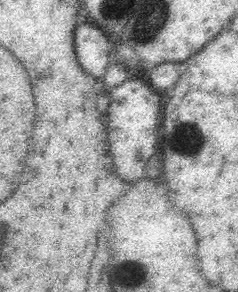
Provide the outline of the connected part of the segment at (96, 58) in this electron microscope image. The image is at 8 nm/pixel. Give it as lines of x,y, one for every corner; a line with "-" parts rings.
84,18
79,19
74,32
74,48
80,66
84,68
84,72
86,72
86,74
96,76
96,78
102,80
104,71
106,70
105,66
109,63
108,53
112,49
110,41
108,41
104,32
96,24
91,24

